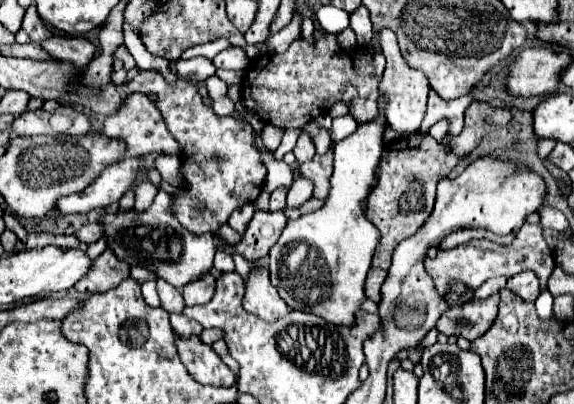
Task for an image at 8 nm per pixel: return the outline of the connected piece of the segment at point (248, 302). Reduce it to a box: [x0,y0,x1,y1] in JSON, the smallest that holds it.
[244,266,290,322]

